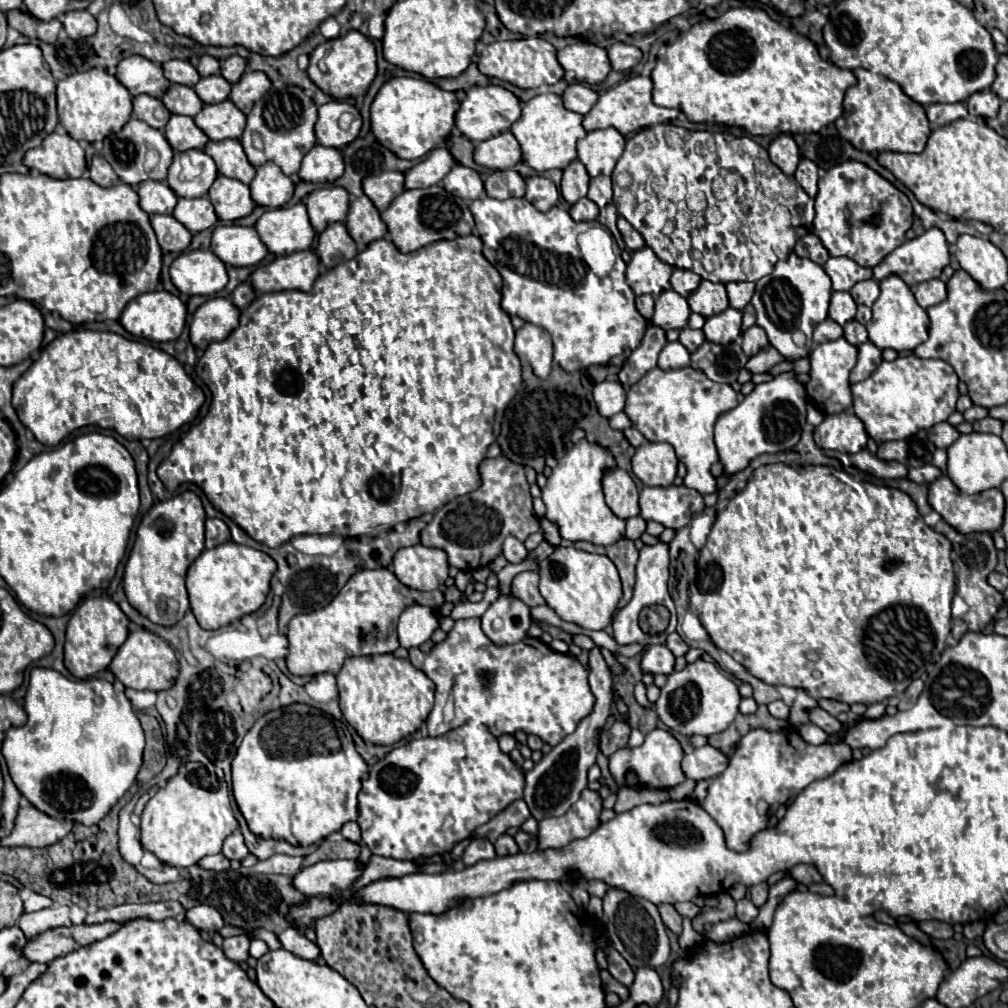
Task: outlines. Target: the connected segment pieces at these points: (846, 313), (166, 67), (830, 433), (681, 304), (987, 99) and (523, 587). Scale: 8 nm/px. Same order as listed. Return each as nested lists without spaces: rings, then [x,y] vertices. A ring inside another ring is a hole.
[[[832,292],[828,316],[838,324],[846,324],[848,320],[854,318],[854,314],[856,314],[856,302],[852,300],[850,292]]]
[[[170,60],[170,62],[162,64],[162,70],[164,70],[164,76],[174,84],[194,86],[200,80],[198,70],[186,60]]]
[[[840,412],[840,414],[828,414],[824,418],[824,422],[820,426],[816,426],[814,442],[822,450],[856,454],[866,448],[868,434],[858,416]]]
[[[666,290],[656,298],[656,310],[652,316],[652,322],[656,326],[664,330],[670,330],[670,328],[680,330],[688,324],[688,316],[690,316],[688,302],[678,292]]]
[[[982,90],[972,94],[966,100],[968,112],[974,116],[982,116],[982,118],[996,118],[998,108],[1000,108],[1000,98],[994,96],[992,90]]]
[[[520,572],[512,582],[512,594],[526,606],[540,606],[544,598],[538,592],[538,572]]]

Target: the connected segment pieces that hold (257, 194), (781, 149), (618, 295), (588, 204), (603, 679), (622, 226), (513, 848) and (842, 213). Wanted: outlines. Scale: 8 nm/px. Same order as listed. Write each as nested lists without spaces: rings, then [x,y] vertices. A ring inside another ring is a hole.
[[[266,162],[256,168],[256,176],[250,182],[250,194],[260,206],[280,208],[292,198],[294,184],[274,162]]]
[[[782,134],[776,140],[772,140],[772,144],[768,146],[768,154],[770,154],[770,160],[788,176],[794,174],[800,162],[798,146],[790,134]]]
[[[484,196],[484,198],[472,200],[470,212],[472,212],[474,220],[476,220],[476,230],[478,230],[480,238],[482,238],[482,242],[484,242],[484,256],[486,256],[486,260],[500,272],[502,282],[504,282],[504,284],[502,284],[502,302],[500,302],[502,310],[504,310],[506,314],[510,314],[510,316],[520,316],[524,322],[530,322],[530,324],[536,324],[536,326],[542,326],[544,330],[548,330],[548,334],[552,336],[552,342],[554,342],[554,362],[560,364],[562,370],[566,370],[566,372],[576,372],[576,370],[584,370],[586,366],[592,366],[592,364],[594,364],[594,366],[606,366],[614,356],[622,354],[626,348],[634,350],[634,348],[642,342],[642,336],[644,336],[644,332],[646,332],[646,320],[644,320],[642,314],[636,310],[634,292],[632,292],[630,286],[626,284],[626,276],[624,276],[626,266],[614,266],[608,276],[598,278],[598,276],[586,266],[586,262],[582,260],[582,254],[580,254],[580,248],[578,248],[578,242],[576,242],[578,234],[582,234],[582,232],[580,232],[578,226],[574,226],[576,222],[568,216],[568,210],[566,210],[566,208],[554,206],[554,208],[550,208],[548,212],[540,212],[540,210],[536,210],[526,198],[496,200],[496,198]]]
[[[582,198],[570,206],[570,216],[576,222],[592,222],[598,218],[598,206],[590,198]]]
[[[594,647],[589,652],[588,670],[590,670],[590,688],[596,696],[596,706],[590,716],[586,716],[574,734],[566,736],[558,746],[552,748],[530,772],[526,772],[524,780],[524,802],[528,804],[530,814],[536,818],[536,822],[550,818],[550,816],[562,816],[580,796],[580,792],[586,788],[586,772],[596,762],[598,754],[598,734],[600,726],[606,724],[610,704],[612,704],[612,672],[605,662],[600,647]]]
[[[618,216],[618,230],[620,230],[620,234],[622,234],[622,238],[630,250],[640,250],[646,246],[644,238],[622,216]]]
[[[502,834],[502,836],[494,842],[494,846],[496,846],[496,854],[498,854],[498,856],[508,856],[508,854],[518,854],[518,852],[520,852],[516,840],[514,840],[510,834]]]
[[[856,160],[836,164],[818,180],[814,210],[814,232],[830,256],[846,256],[866,268],[876,266],[886,254],[898,248],[914,220],[908,196]]]

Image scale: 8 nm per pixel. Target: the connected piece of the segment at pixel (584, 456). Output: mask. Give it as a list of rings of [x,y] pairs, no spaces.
[[[580,440],[564,458],[552,468],[546,488],[542,490],[542,500],[546,504],[546,518],[560,526],[560,536],[566,540],[586,540],[592,544],[610,546],[624,538],[624,524],[614,512],[608,510],[602,494],[602,476],[606,468],[616,466],[614,458],[598,444]]]

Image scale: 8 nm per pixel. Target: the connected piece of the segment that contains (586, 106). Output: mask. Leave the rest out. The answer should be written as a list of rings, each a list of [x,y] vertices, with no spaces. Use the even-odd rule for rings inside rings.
[[[570,84],[566,88],[566,92],[562,94],[562,100],[568,110],[578,112],[578,114],[586,114],[596,104],[598,94],[584,84]]]

